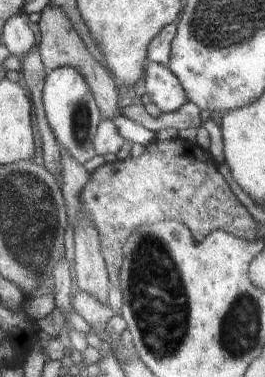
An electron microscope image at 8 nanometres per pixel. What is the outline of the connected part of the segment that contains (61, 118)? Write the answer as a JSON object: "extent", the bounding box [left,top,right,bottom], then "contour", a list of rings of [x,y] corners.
{"extent":[43,67,104,165],"contour":[[[73,67],[51,71],[45,81],[43,102],[50,127],[61,147],[67,149],[80,165],[94,159],[98,154],[95,139],[104,115],[83,74]]]}

